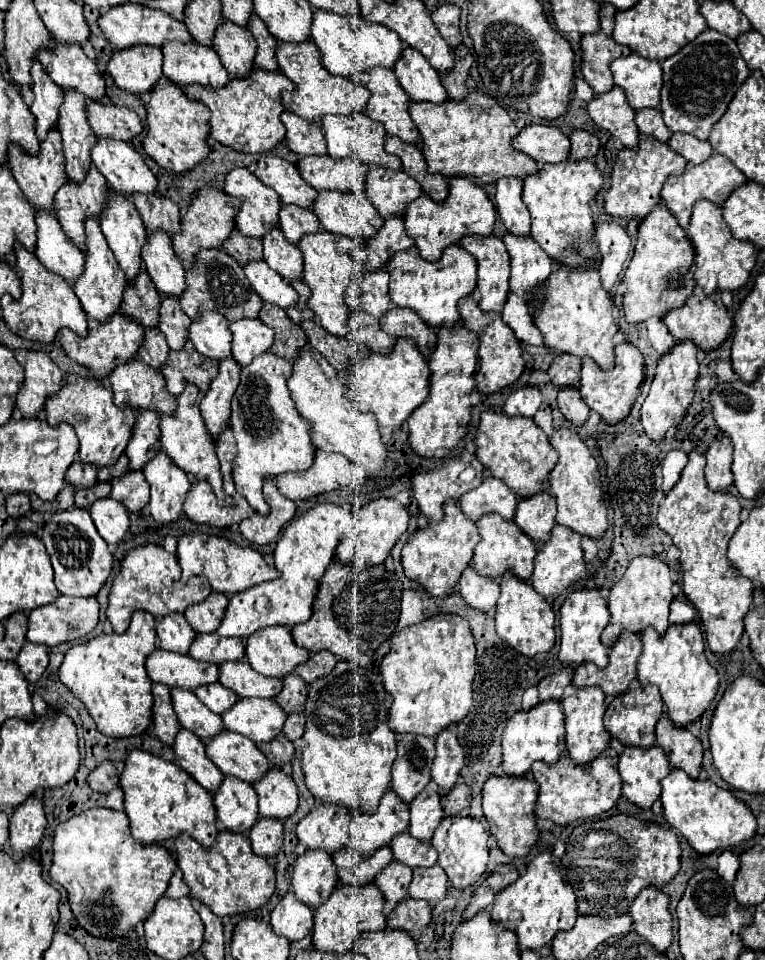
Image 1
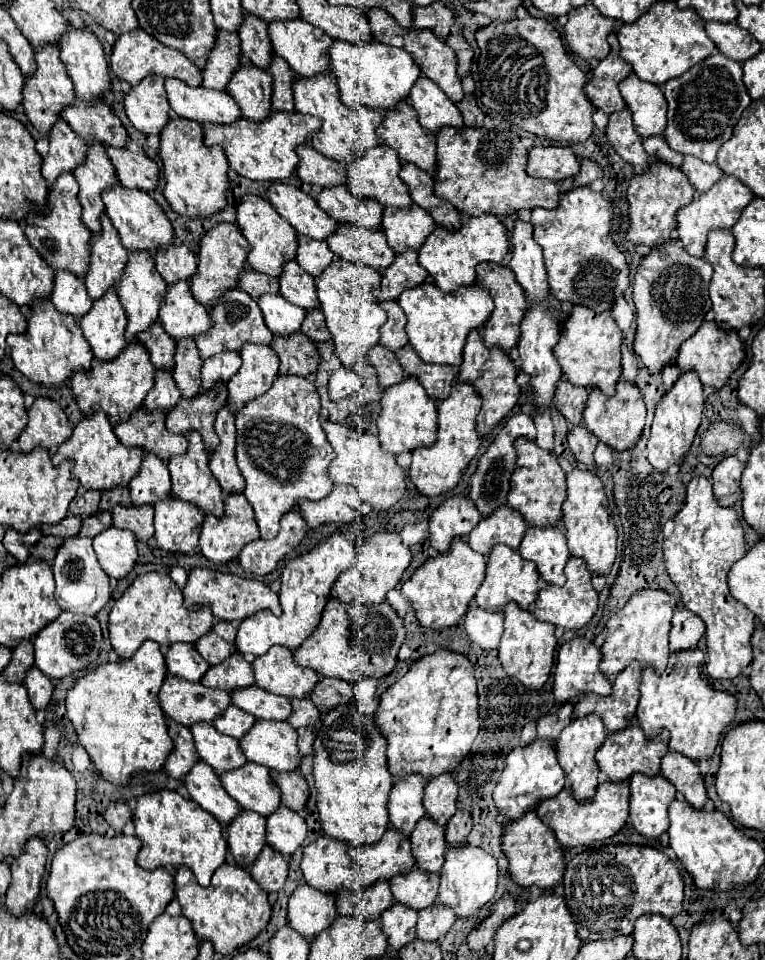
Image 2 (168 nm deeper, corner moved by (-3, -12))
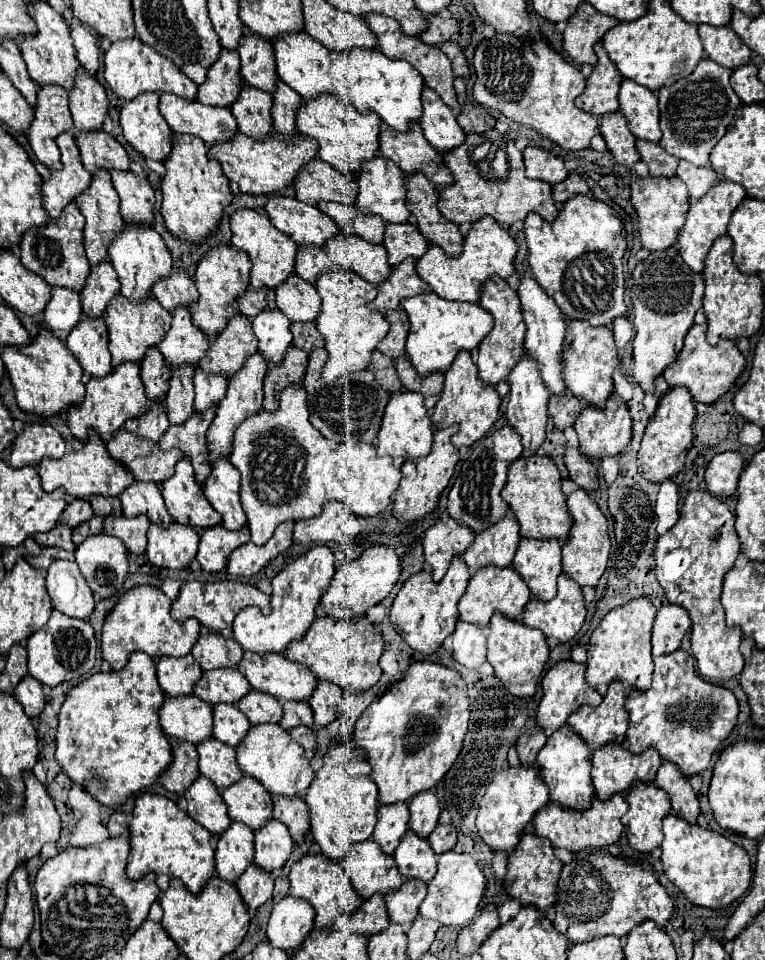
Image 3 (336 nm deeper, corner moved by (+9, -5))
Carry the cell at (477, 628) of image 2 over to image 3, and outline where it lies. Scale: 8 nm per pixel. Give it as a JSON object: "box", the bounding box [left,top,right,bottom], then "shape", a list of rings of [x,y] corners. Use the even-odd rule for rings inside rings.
{"box":[451,619,487,669],"shape":[[[459,619],[455,633],[451,637],[453,637],[453,657],[465,667],[479,669],[487,653],[487,641],[485,641],[487,627],[481,629],[481,625],[473,625]]]}

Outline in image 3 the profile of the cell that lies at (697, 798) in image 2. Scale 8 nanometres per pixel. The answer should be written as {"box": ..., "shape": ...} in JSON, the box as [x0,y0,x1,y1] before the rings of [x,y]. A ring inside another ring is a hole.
{"box":[655,761,699,823],"shape":[[[663,761],[657,771],[655,785],[671,797],[671,809],[685,821],[695,823],[699,815],[699,801],[689,785],[687,777],[681,777],[681,771],[671,761]]]}

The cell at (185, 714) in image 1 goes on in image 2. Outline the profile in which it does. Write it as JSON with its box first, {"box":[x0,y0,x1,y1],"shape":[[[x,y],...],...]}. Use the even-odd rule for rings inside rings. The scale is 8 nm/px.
{"box":[191,724,247,774],"shape":[[[197,724],[197,728],[191,728],[191,734],[201,760],[207,762],[217,774],[245,766],[247,758],[243,756],[239,742],[217,732],[213,724]]]}

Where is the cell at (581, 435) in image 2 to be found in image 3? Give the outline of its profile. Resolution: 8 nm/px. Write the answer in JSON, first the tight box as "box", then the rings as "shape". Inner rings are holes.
{"box":[565,445,599,493],"shape":[[[567,445],[567,449],[565,449],[565,467],[569,469],[569,477],[581,489],[593,493],[599,487],[597,469],[595,469],[595,465],[589,459],[585,459],[585,455],[581,453],[579,447]]]}

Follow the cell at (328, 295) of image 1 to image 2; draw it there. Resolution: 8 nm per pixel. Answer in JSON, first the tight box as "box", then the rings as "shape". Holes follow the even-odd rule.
{"box":[315,258,387,366],"shape":[[[335,258],[329,268],[315,280],[321,310],[327,320],[327,328],[333,334],[333,346],[343,366],[355,366],[367,360],[367,352],[379,344],[379,328],[387,322],[387,312],[379,306],[373,296],[373,288],[379,288],[381,274],[373,268],[349,264],[347,260]]]}

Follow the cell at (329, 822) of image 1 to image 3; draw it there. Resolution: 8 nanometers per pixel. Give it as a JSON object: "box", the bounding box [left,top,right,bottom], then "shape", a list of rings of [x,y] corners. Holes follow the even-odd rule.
{"box":[289,853,363,929],"shape":[[[323,853],[301,857],[291,867],[289,883],[291,883],[291,889],[289,889],[291,895],[307,899],[315,907],[315,913],[317,913],[315,927],[317,929],[333,925],[343,915],[351,915],[363,903],[363,897],[355,893],[345,869],[341,869],[341,865],[337,861],[329,861],[329,857],[325,857]]]}

